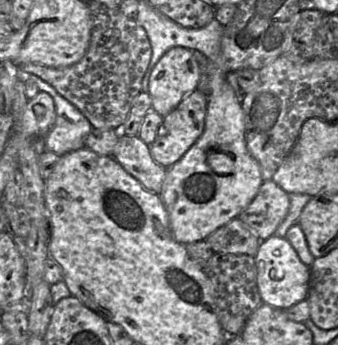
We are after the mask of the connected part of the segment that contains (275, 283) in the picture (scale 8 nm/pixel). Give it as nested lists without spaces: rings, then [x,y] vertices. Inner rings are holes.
[[[273,235],[261,241],[254,258],[257,287],[262,303],[286,310],[307,299],[311,279],[310,267],[301,261],[286,238]]]

